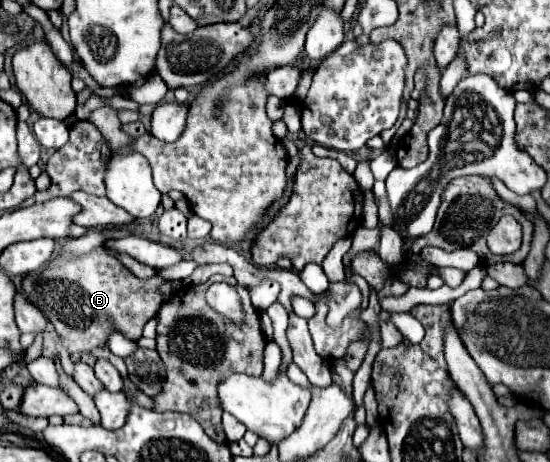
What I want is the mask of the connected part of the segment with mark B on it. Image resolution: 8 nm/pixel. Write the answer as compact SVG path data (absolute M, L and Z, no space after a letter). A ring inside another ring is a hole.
M100 246L90 254L74 256L50 266L40 278L24 280L22 288L28 300L46 312L70 354L82 354L96 346L104 346L114 330L136 342L142 336L144 324L162 306L158 294L162 282L164 280L158 276L152 276L150 280L136 278Z

